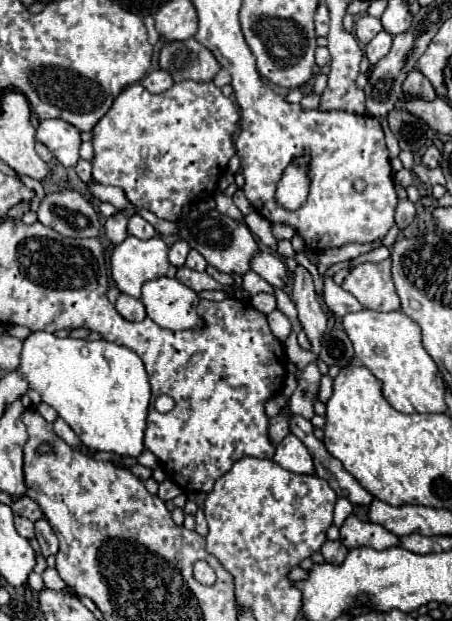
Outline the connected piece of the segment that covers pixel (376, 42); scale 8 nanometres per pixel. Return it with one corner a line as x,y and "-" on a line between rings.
385,31
377,33
377,35
367,43
367,47
365,47
367,59
369,59
371,63
377,63
381,57
385,57
385,55
389,53
391,41
393,41
393,37
391,37
389,33
385,33

